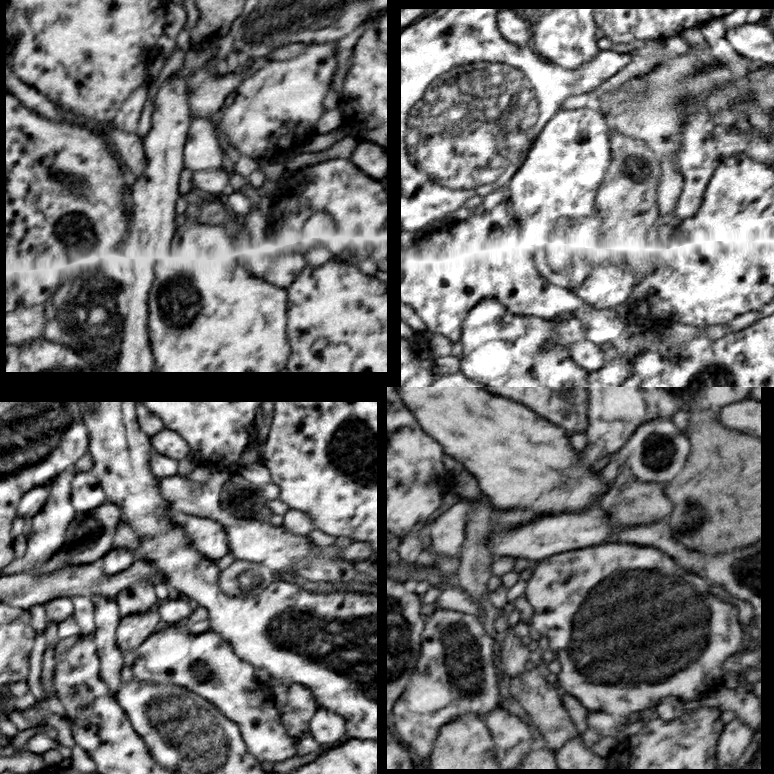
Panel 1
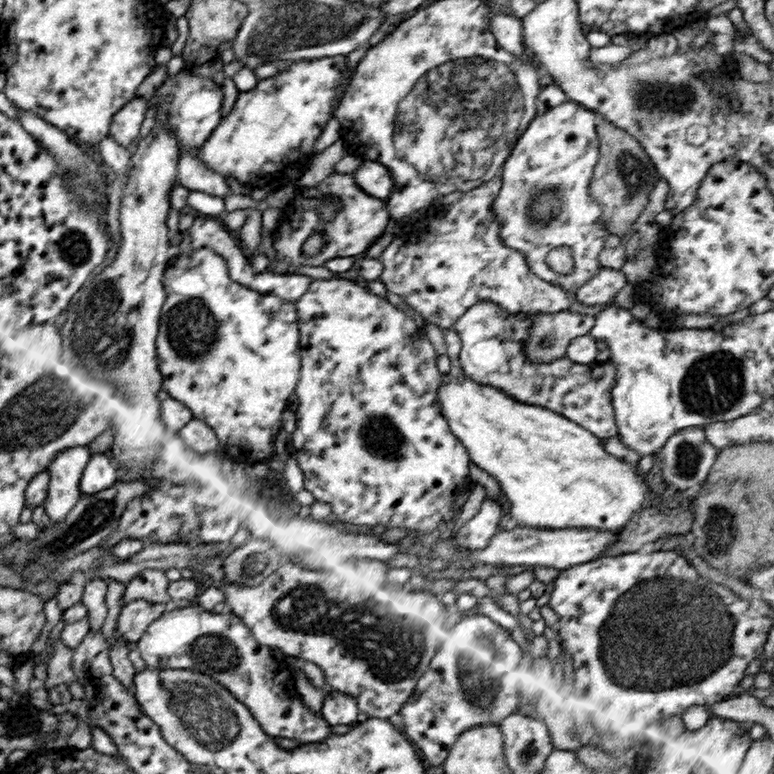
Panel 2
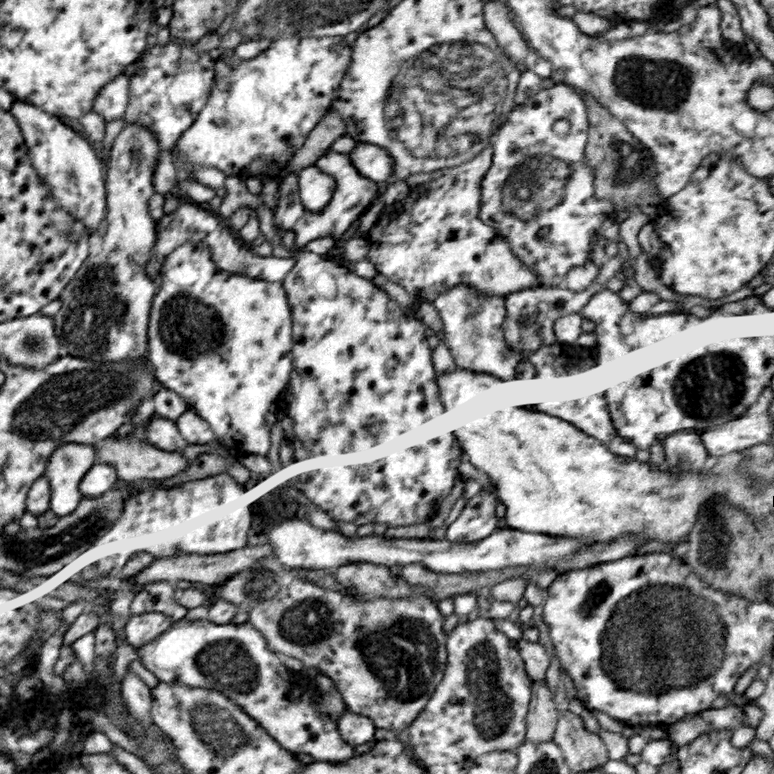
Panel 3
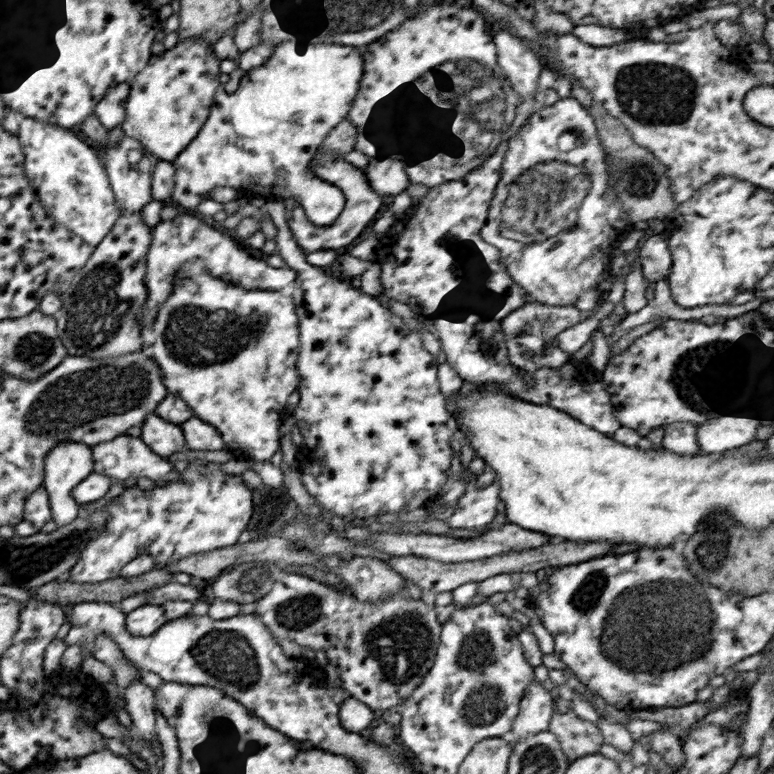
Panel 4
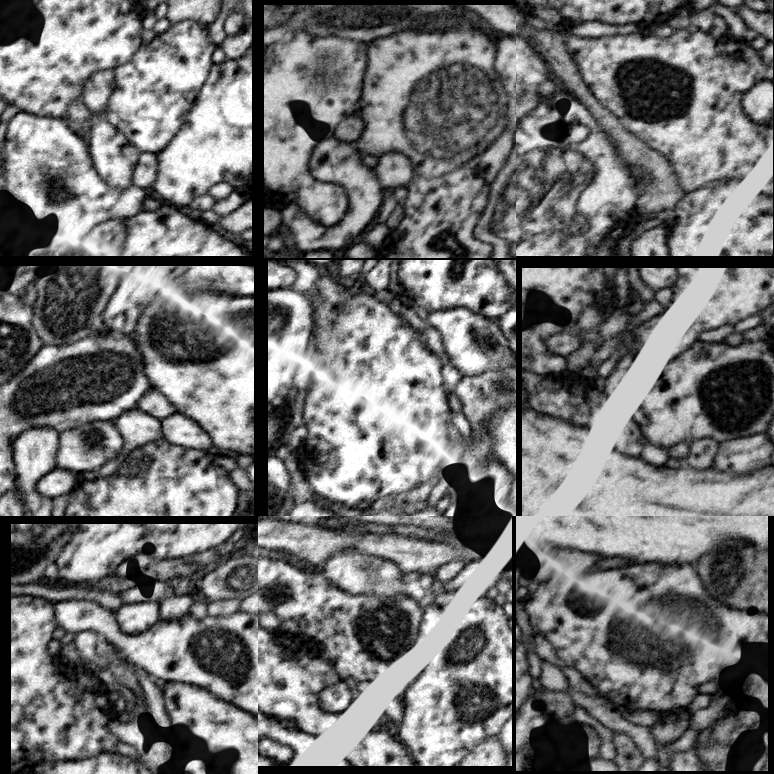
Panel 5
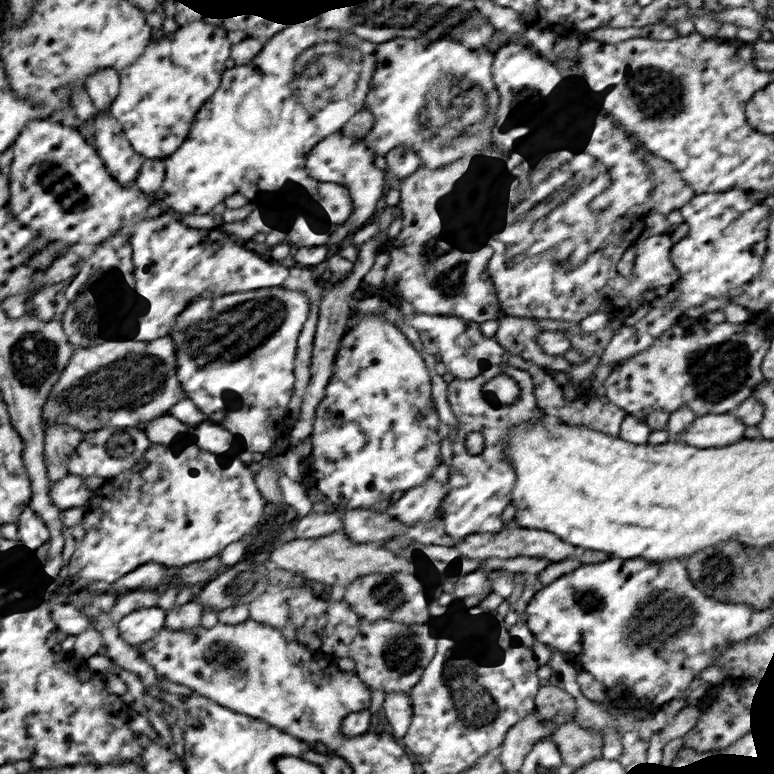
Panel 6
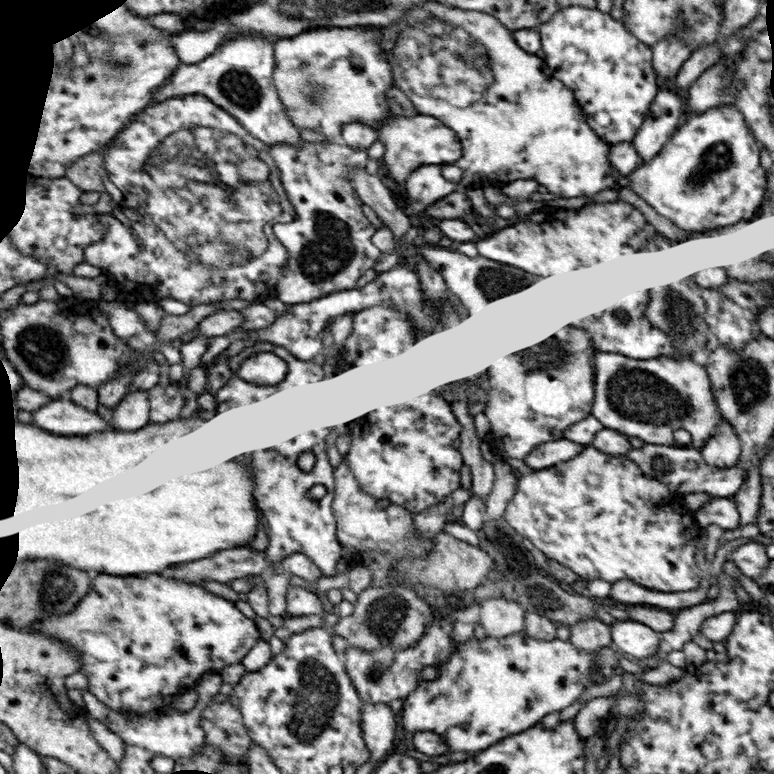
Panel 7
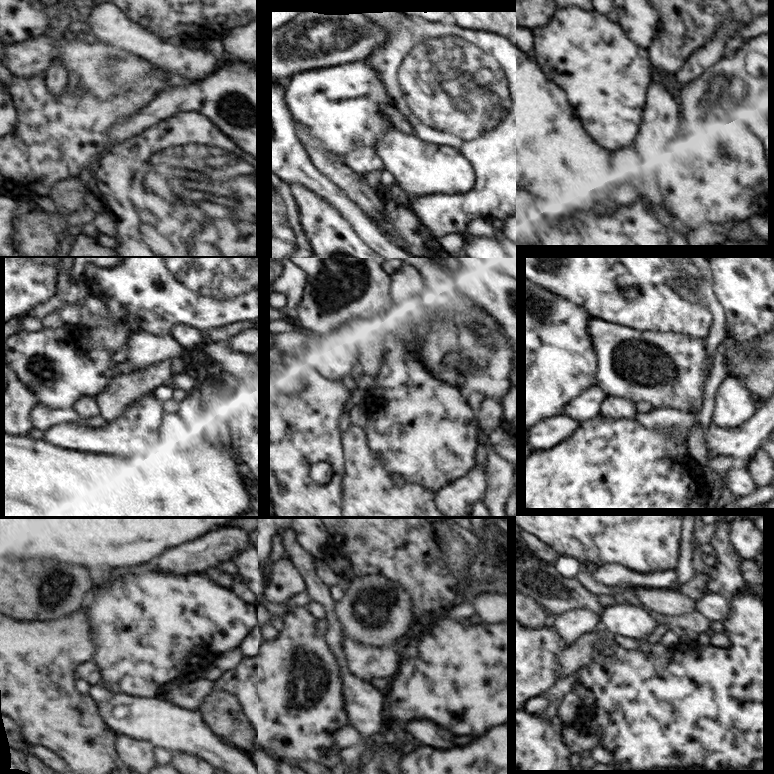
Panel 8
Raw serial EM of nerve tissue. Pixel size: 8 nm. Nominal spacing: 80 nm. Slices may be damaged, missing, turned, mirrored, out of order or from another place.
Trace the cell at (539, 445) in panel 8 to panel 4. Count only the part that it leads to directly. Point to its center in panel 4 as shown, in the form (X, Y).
(200, 436)

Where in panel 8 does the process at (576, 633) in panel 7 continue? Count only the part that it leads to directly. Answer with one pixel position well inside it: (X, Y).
(573, 624)

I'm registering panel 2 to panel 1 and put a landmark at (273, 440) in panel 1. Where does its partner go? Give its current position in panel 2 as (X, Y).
(298, 429)

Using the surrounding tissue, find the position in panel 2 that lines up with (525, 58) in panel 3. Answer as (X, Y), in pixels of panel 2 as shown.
(537, 75)

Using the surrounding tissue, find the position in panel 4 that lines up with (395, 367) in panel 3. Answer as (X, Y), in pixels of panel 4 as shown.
(399, 379)

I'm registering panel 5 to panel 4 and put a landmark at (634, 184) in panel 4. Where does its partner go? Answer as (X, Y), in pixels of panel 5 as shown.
(629, 178)

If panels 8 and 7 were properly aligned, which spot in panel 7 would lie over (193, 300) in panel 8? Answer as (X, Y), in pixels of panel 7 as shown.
(187, 277)

